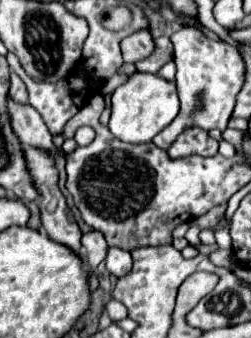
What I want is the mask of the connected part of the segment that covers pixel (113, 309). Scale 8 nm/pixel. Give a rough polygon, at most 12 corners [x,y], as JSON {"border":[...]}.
{"border":[[106,302],[110,320],[124,320],[126,308],[118,302]]}

